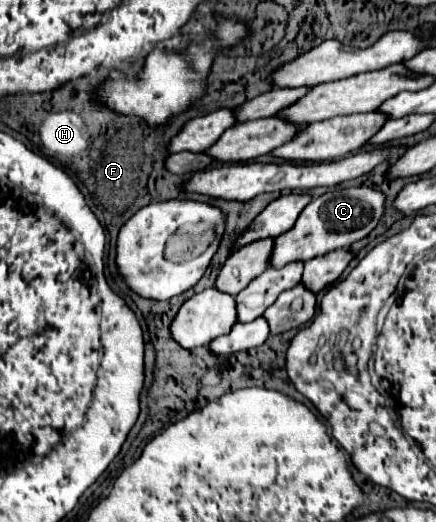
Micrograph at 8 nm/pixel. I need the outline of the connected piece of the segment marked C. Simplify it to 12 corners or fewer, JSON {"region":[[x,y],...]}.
{"region":[[383,193],[313,199],[273,243],[269,267],[349,249],[383,215]]}

